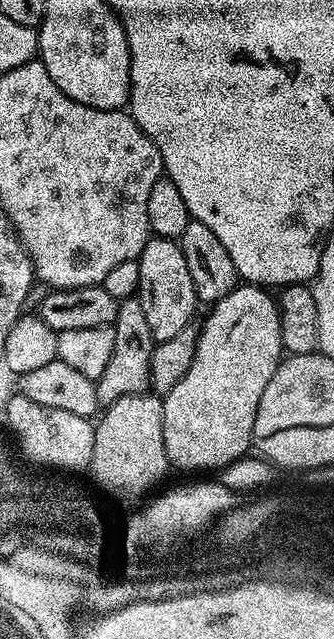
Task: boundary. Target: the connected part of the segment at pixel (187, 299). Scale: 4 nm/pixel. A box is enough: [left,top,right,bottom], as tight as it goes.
[136,236,200,342]

